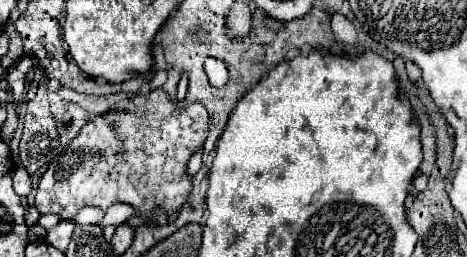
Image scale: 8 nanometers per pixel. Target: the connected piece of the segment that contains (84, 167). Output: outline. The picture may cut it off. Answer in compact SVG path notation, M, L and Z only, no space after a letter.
M156 88L156 90L148 92L148 94L138 94L138 96L134 96L132 108L122 110L122 112L120 112L120 110L112 110L112 112L100 114L100 116L92 118L88 124L82 126L80 134L58 154L58 158L54 158L54 162L52 162L52 164L48 166L48 170L42 174L42 178L40 178L40 182L38 182L38 192L36 192L36 204L34 204L34 206L38 208L40 214L58 214L62 220L72 218L72 216L74 216L80 208L84 208L84 206L98 206L98 208L106 210L106 208L108 208L110 204L114 204L114 202L128 202L128 204L132 204L132 206L136 208L136 214L138 214L138 216L150 216L156 206L164 208L166 214L170 216L174 210L178 210L178 208L184 204L186 196L190 194L190 188L192 188L192 186L190 186L190 176L186 174L186 164L188 164L190 154L196 152L196 150L204 144L204 140L206 140L206 136L208 136L208 126L210 126L210 118L208 118L206 108L204 108L200 102L192 102L190 106L180 106L180 102L172 100L170 94L166 94L162 88Z

